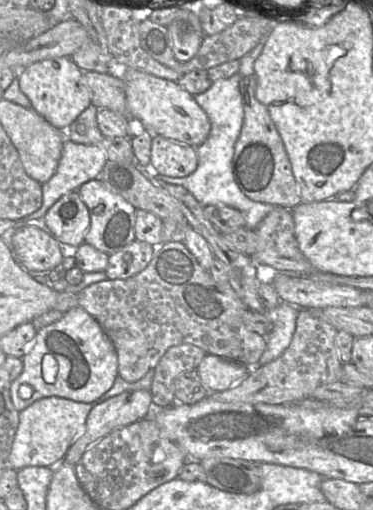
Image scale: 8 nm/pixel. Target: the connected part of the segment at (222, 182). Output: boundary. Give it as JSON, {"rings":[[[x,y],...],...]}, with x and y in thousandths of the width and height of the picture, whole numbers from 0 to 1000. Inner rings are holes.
{"rings":[[[633,143],[611,153],[571,159],[552,178],[520,188],[520,196],[550,218],[566,243],[558,269],[525,290],[531,324],[523,335],[501,347],[483,349],[413,341],[410,351],[493,367],[542,404],[609,402],[641,412],[657,431],[657,447],[681,453],[737,404],[673,392],[643,373],[627,351],[622,312],[654,231],[651,198],[641,176],[646,151]]]}

